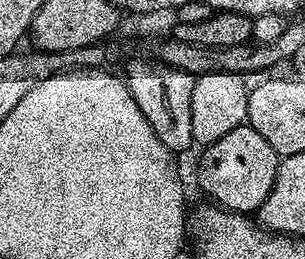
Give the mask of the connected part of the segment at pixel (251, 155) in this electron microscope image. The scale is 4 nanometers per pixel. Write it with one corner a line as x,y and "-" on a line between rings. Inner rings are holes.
245,123
230,131
230,135
222,135
218,143
207,146
201,153
204,154
200,157
196,177
200,180
201,191
208,196
207,200
231,213
255,214
260,204
270,195
276,169
281,163
274,147
270,147
270,143
266,143
258,131

